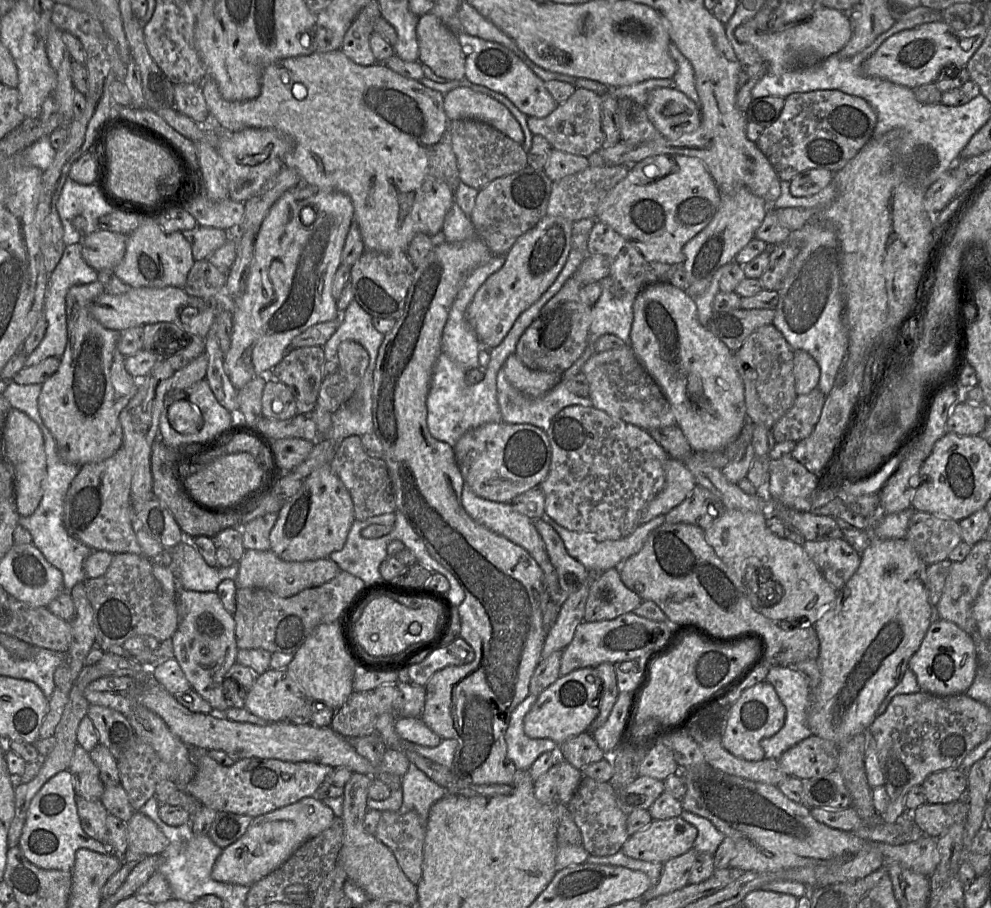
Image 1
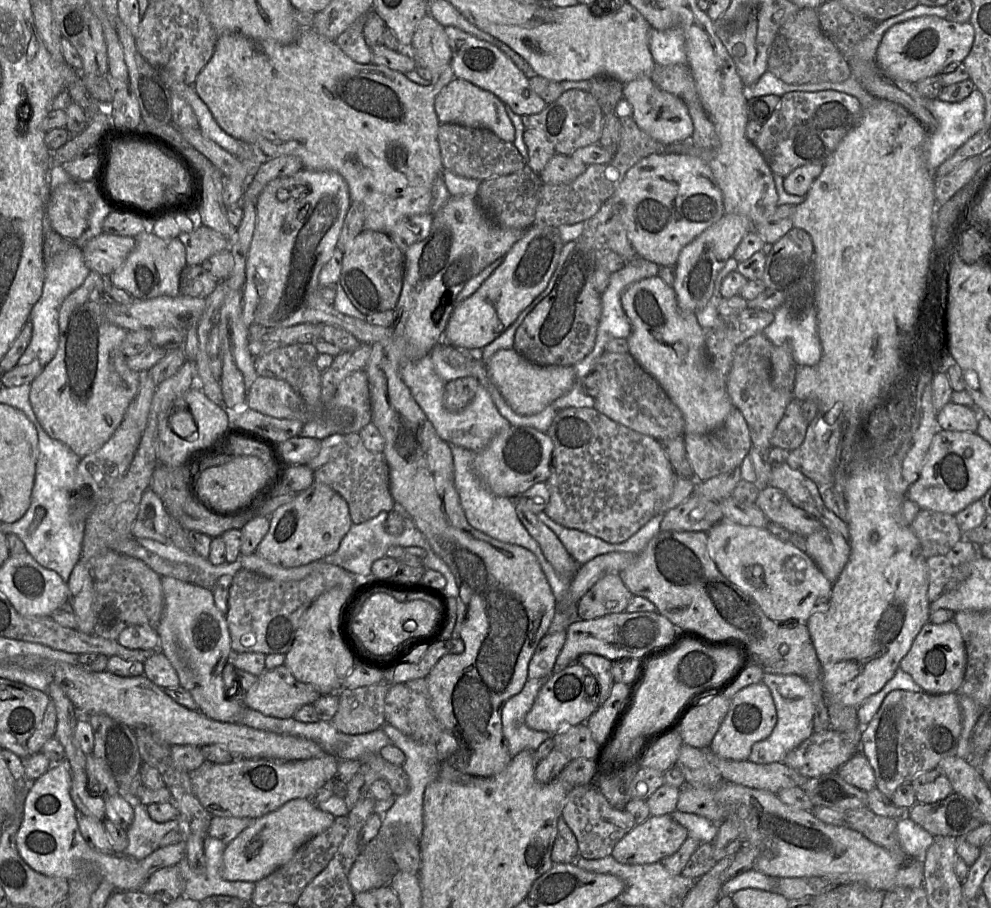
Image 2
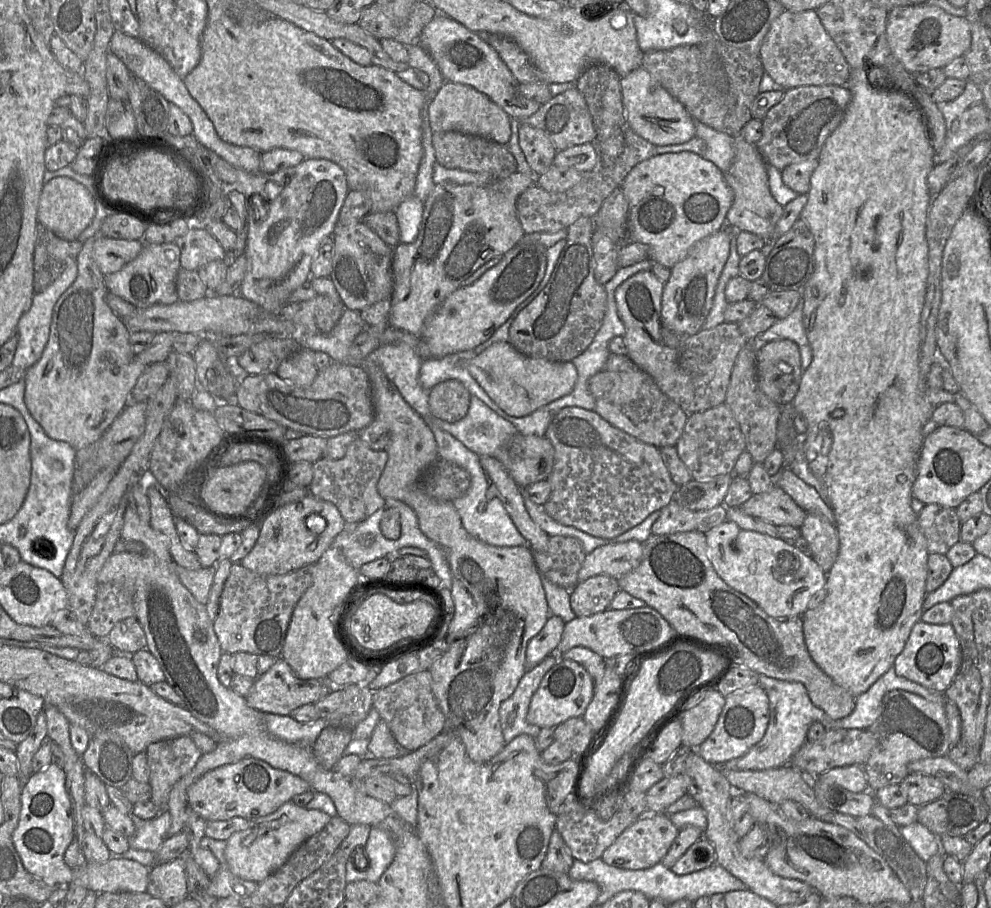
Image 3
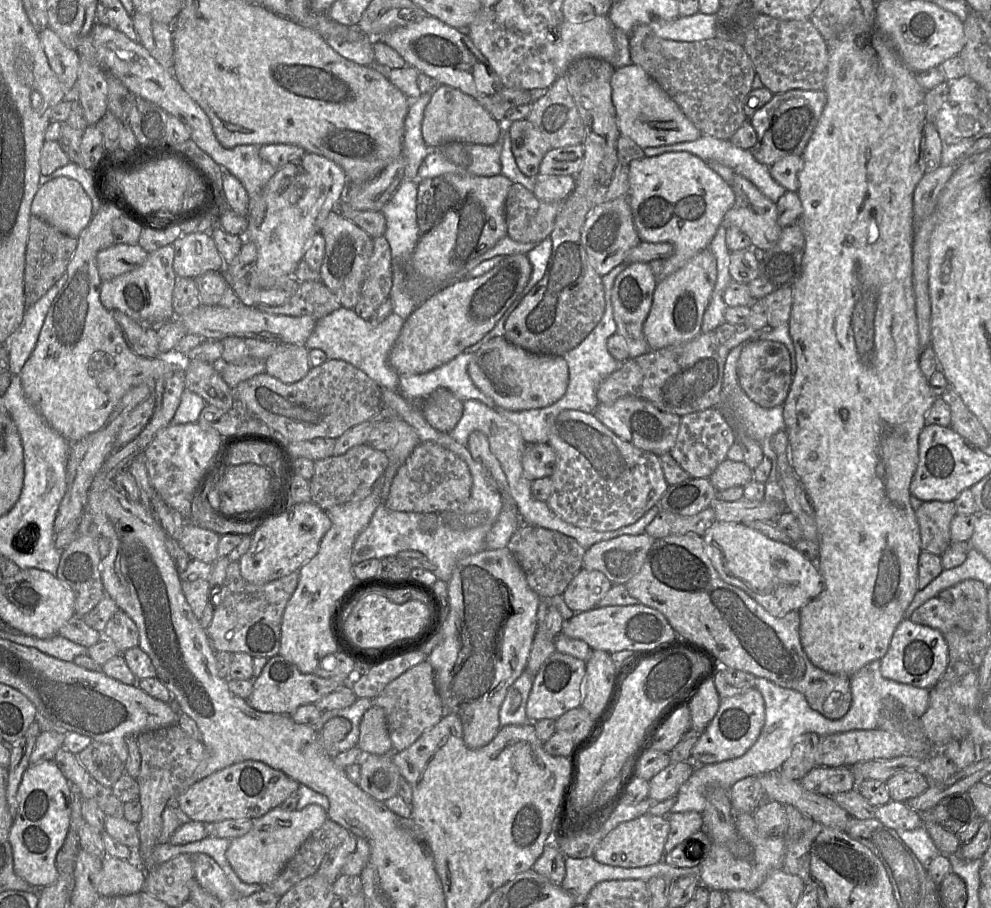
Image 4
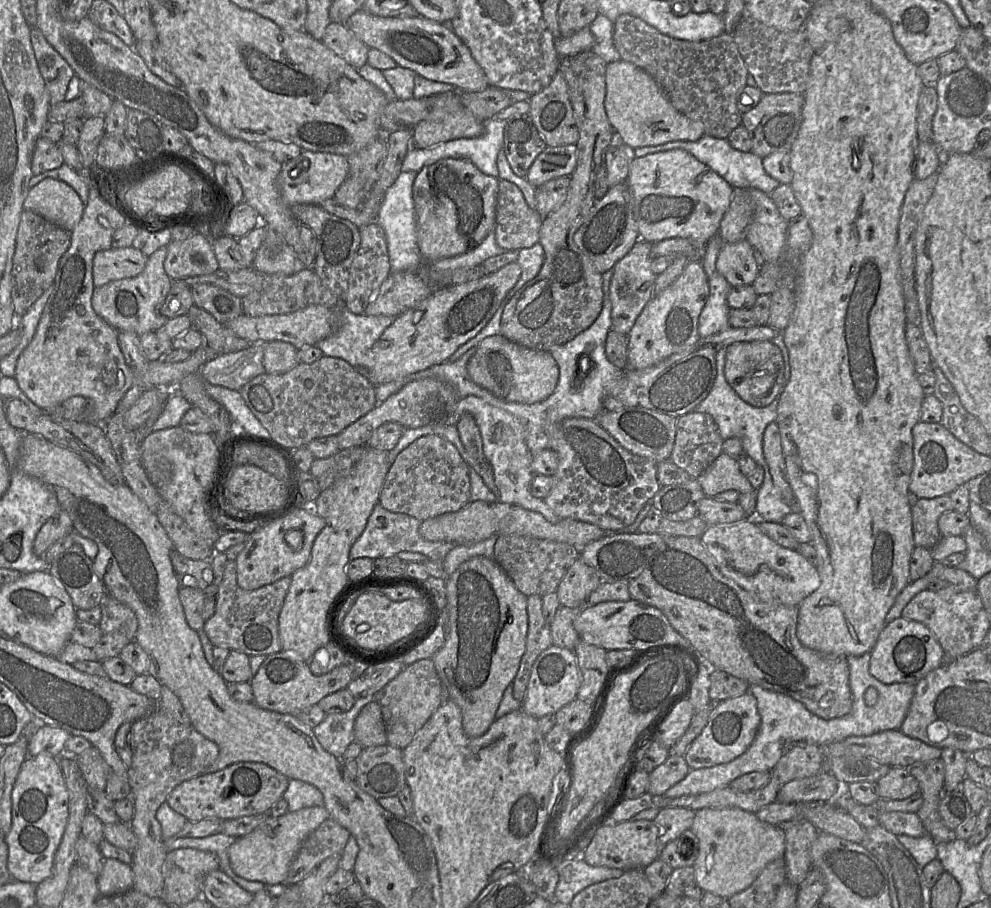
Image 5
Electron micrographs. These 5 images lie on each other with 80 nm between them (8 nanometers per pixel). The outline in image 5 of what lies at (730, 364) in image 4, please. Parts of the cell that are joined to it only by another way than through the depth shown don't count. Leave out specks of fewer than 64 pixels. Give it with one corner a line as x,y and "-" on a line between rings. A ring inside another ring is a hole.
726,348
716,356
717,376
708,396
695,408
694,412
709,414
715,421
721,437
726,440
737,438
741,441
743,452
750,456
757,466
769,470
763,456
763,433
768,424
776,422
778,399
763,408
753,407
734,391
724,374

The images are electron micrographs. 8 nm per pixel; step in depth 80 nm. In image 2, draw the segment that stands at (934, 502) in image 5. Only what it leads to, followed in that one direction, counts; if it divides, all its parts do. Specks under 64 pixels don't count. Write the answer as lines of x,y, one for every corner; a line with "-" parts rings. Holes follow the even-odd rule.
921,509
910,527
926,559
945,556
962,539
956,518
951,514

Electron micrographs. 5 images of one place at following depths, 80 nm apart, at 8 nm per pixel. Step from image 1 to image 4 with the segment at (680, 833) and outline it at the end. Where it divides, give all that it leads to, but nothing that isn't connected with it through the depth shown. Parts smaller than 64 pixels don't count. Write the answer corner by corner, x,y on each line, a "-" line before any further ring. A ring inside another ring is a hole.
646,813
634,820
621,823
609,832
599,843
592,857
599,863
621,868
645,867
659,863
664,857
664,846
669,830
666,817

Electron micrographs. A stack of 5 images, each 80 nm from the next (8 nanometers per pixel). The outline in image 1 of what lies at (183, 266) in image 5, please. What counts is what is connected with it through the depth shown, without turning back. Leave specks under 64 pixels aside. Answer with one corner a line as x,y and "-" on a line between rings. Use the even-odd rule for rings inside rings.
199,225
192,230
182,231
182,233
191,245
195,261
206,259
230,239
228,231

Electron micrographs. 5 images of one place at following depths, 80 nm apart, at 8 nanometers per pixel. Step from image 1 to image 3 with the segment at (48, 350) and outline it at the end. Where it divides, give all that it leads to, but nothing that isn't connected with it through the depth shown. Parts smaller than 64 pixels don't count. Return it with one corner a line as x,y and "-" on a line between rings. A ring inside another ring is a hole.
72,262
45,290
34,294
28,310
20,318
15,335
18,337
12,366
27,369
42,356
50,334
53,308
60,296
73,284
78,274
77,262

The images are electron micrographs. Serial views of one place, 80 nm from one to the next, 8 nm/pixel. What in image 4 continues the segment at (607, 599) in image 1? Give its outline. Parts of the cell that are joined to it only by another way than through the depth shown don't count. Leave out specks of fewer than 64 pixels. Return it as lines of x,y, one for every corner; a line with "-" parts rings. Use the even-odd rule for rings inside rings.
581,568
562,593
575,613
596,607
613,583
600,571

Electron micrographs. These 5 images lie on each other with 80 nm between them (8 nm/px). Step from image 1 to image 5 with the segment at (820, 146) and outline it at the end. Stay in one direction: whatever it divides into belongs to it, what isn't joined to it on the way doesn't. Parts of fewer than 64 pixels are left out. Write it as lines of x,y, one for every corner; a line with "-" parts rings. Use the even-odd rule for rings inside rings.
764,93
760,102
742,116
741,124
750,131
753,140
751,151
762,159
774,152
789,152
801,127
804,104
803,93

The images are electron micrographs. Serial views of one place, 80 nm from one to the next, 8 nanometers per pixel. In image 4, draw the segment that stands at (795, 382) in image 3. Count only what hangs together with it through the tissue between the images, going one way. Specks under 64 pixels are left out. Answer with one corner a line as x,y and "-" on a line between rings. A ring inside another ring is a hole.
754,339
746,342
737,363
739,385
746,395
763,408
782,406
792,380
791,358
787,347
775,341

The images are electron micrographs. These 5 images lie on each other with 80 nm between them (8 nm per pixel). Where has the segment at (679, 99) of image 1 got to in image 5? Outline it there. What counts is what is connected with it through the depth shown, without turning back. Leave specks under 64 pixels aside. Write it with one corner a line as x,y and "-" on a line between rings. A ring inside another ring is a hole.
624,60
607,63
604,106
621,142
633,149
676,140
695,141
705,134
703,123
681,113
647,71

